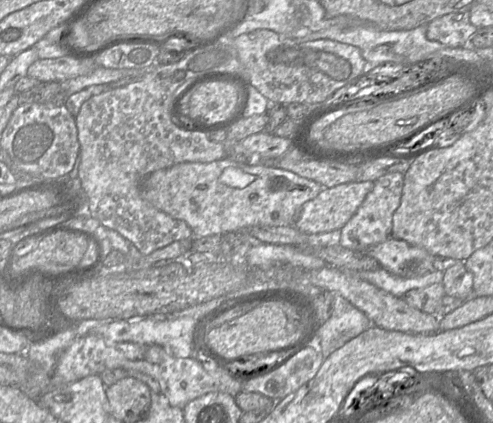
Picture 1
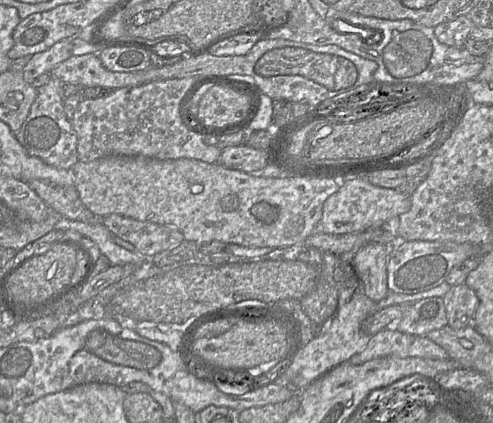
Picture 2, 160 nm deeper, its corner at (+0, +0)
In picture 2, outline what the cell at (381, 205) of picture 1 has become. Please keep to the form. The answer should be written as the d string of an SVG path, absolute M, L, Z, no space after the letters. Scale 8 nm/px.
M370 243L351 257L364 293L375 302L381 301L389 292L387 262L390 247L389 244Z

